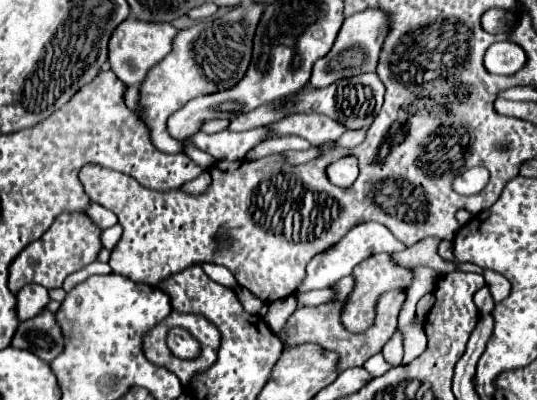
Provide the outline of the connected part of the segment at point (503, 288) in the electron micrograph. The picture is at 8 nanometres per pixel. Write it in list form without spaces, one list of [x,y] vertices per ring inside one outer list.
[[[485,269],[485,281],[487,281],[487,287],[489,287],[495,303],[501,303],[503,299],[509,297],[509,293],[511,293],[511,283],[509,283],[503,275]]]

